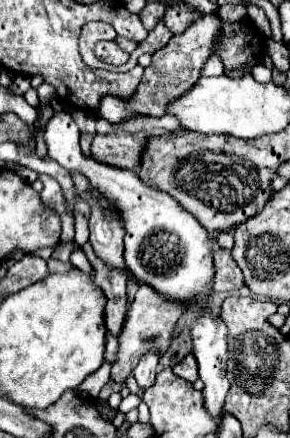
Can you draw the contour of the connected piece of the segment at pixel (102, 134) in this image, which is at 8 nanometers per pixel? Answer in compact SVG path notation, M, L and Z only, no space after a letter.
M104 119L96 121L96 137L92 141L92 157L100 163L110 163L114 167L138 169L138 147L146 143L144 133L114 131L116 123Z

